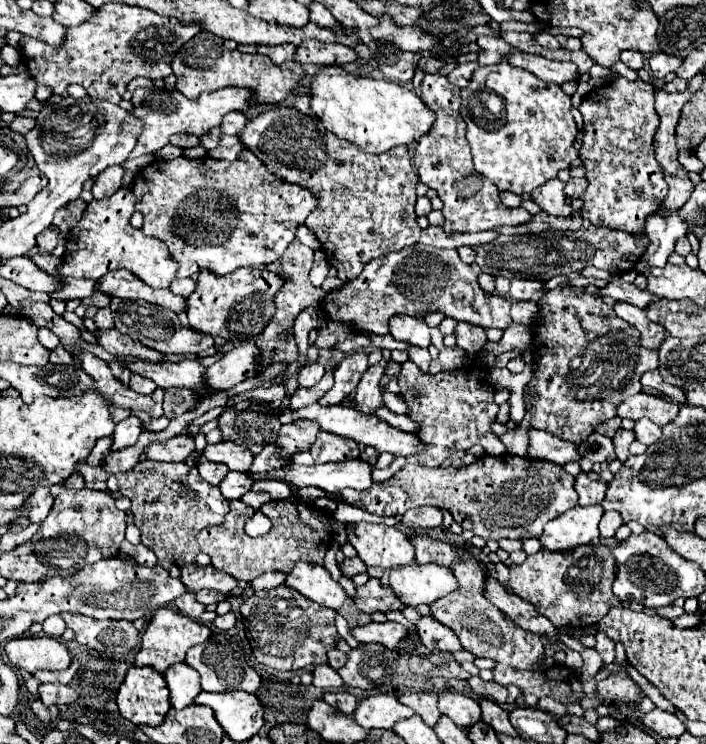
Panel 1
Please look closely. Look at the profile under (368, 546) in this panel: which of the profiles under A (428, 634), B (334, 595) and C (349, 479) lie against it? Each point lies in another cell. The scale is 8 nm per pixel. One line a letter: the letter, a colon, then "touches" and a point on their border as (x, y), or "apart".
A: apart
B: apart
C: apart

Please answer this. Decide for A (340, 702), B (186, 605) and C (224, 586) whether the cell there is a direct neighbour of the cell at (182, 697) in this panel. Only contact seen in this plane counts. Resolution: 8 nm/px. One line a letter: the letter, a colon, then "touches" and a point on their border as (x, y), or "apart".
A: apart
B: apart
C: apart

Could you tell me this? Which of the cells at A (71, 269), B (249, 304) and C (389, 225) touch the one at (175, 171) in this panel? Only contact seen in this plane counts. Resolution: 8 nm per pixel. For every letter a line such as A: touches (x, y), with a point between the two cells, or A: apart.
A: touches (164, 246)
B: touches (230, 271)
C: touches (285, 181)

